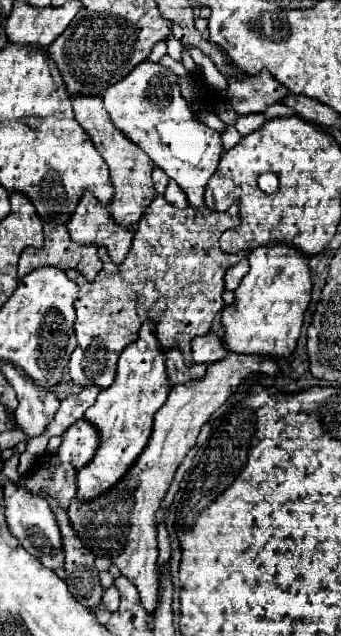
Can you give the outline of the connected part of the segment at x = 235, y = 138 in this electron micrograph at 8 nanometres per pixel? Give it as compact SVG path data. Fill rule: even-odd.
M227 126L227 130L221 134L221 140L223 140L223 148L227 150L227 148L233 148L241 140L241 136L237 134L237 130L233 126Z

